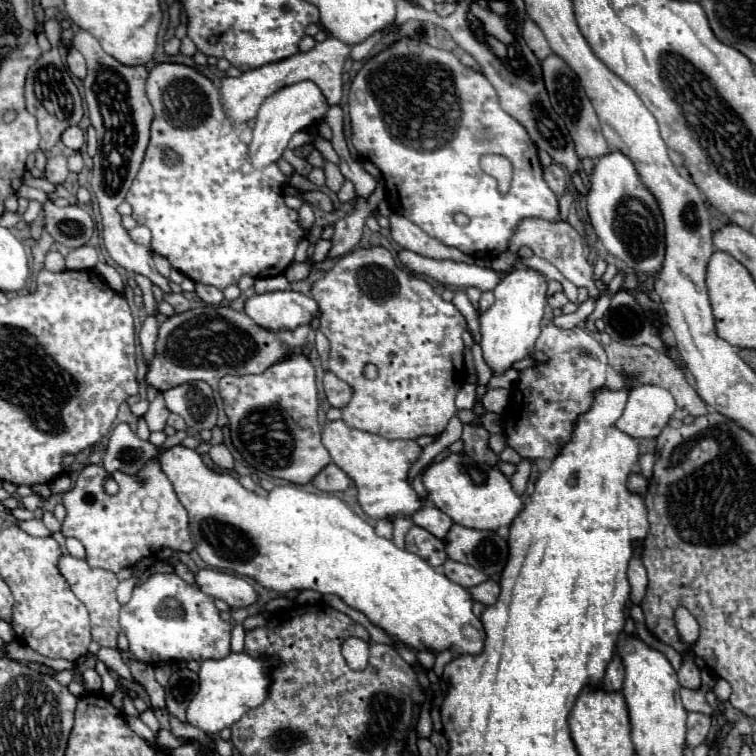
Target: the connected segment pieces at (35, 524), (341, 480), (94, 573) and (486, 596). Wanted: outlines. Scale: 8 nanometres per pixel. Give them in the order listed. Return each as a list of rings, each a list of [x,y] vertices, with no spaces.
[[[31,519],[31,521],[19,521],[17,523],[21,529],[25,529],[29,535],[35,535],[35,537],[47,537],[49,535],[49,529],[43,525],[41,519]]]
[[[329,463],[315,479],[313,485],[325,493],[339,493],[345,491],[347,487],[351,487],[351,479],[333,463]]]
[[[71,555],[61,557],[59,571],[67,579],[67,583],[71,585],[71,591],[77,595],[77,599],[87,607],[87,611],[91,615],[93,639],[101,647],[117,647],[117,635],[121,633],[121,627],[119,627],[119,609],[121,609],[121,605],[115,597],[115,587],[119,583],[115,573],[109,573],[109,571],[103,571],[103,569],[93,569],[93,567],[87,565],[87,561],[75,559]]]
[[[489,579],[489,581],[485,581],[485,583],[481,583],[481,585],[475,585],[475,587],[471,587],[471,589],[467,589],[469,593],[471,593],[471,597],[475,599],[475,601],[479,601],[479,603],[483,603],[483,605],[493,605],[495,601],[497,601],[497,597],[499,597],[499,585],[493,581],[493,579]]]

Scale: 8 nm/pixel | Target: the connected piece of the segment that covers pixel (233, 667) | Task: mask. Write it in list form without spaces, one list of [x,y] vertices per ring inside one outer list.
[[[245,651],[241,653],[229,653],[225,659],[219,661],[203,661],[199,669],[199,691],[189,703],[187,709],[187,723],[193,727],[199,727],[207,735],[217,735],[221,729],[231,727],[237,723],[249,709],[259,707],[269,697],[271,687],[271,673],[275,667],[279,667],[281,659],[277,655],[249,655]]]

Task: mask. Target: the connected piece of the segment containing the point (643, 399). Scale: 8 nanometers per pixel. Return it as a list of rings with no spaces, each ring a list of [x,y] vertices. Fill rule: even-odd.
[[[637,385],[631,387],[627,407],[615,427],[633,439],[655,439],[669,423],[675,409],[677,405],[667,389],[657,385]]]

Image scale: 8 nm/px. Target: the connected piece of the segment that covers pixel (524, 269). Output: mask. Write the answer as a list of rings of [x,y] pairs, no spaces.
[[[515,261],[509,271],[501,273],[493,293],[495,303],[481,313],[481,349],[491,371],[501,375],[515,361],[525,359],[539,337],[539,323],[547,303],[547,277],[533,267],[527,267],[523,261]]]

